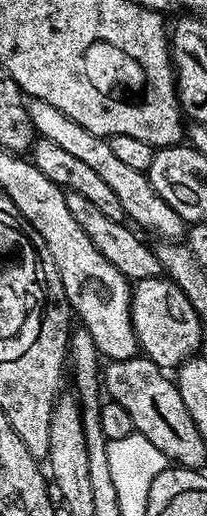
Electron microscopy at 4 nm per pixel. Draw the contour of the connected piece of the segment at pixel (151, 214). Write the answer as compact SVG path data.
M33 100L28 103L28 107L36 133L59 144L59 148L71 152L71 156L76 156L78 160L84 160L108 184L111 192L119 196L119 204L123 204L125 217L130 223L138 222L143 229L158 234L156 237L161 240L181 240L186 237L185 219L179 216L179 212L175 212L175 208L171 208L171 204L167 204L167 200L163 200L163 196L159 196L159 192L155 192L155 188L151 188L151 180L146 171L136 170L119 161L115 152L111 152L108 138L100 138L95 136L95 132L87 132L83 124L75 124L71 116L63 116L59 108L51 108L51 104L46 102Z

